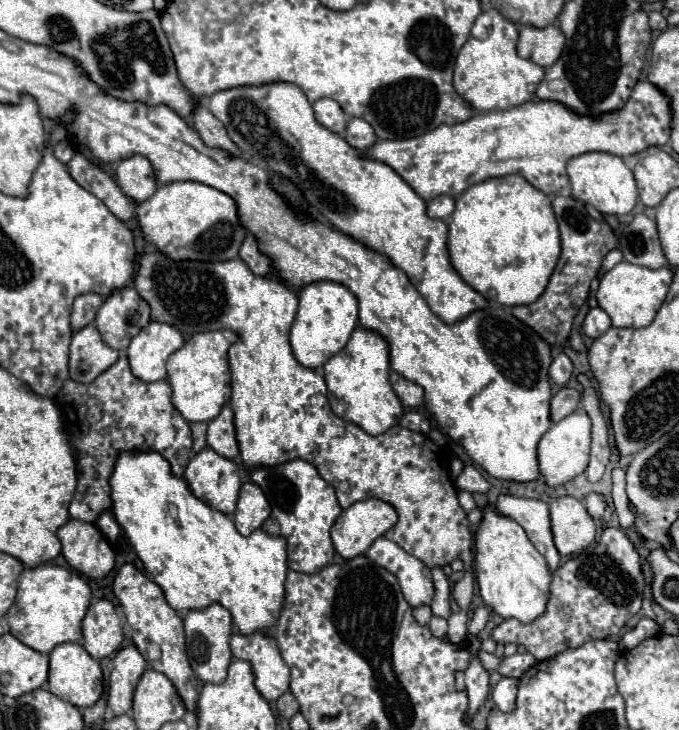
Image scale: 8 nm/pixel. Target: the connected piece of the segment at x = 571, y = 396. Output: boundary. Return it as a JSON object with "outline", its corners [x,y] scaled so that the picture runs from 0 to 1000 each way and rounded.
{"outline":[[[829,529],[814,545],[811,545],[811,575],[823,578],[826,573],[832,573],[835,567],[841,567],[844,562],[850,562],[856,551],[856,537],[838,529]]]}

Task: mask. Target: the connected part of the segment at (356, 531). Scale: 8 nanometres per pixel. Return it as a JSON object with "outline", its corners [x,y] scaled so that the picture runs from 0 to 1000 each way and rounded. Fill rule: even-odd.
{"outline":[[[532,685],[505,699],[487,723],[487,737],[496,759],[517,767],[564,734],[585,715],[585,701],[564,685]]]}

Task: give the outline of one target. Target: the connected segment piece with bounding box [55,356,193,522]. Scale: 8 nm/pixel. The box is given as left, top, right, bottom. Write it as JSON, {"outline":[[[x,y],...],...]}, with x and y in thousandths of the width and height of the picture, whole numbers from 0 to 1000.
{"outline":[[[178,488],[134,526],[99,521],[81,551],[90,559],[116,647],[113,674],[102,693],[105,710],[140,715],[152,699],[163,696],[161,652],[178,616],[231,616],[249,630],[255,649],[270,652],[284,608],[278,578],[258,564],[246,521],[216,526],[199,518],[187,488]]]}

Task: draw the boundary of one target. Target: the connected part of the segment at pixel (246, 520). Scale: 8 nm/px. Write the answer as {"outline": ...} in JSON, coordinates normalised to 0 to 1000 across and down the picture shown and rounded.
{"outline":[[[361,660],[352,674],[349,699],[343,704],[343,715],[349,726],[358,734],[367,734],[373,726],[384,723],[384,718],[396,710],[396,704],[399,704],[399,693],[390,677],[384,674],[384,668],[373,660]]]}

